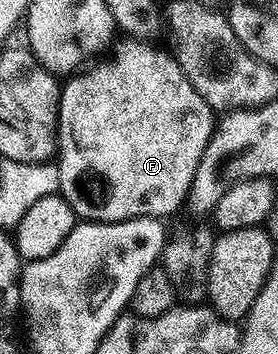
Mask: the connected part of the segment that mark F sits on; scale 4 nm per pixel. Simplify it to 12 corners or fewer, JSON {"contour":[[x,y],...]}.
{"contour":[[166,49],[59,92],[76,219],[182,211],[217,121]]}

